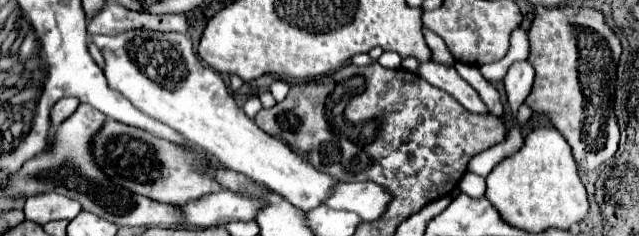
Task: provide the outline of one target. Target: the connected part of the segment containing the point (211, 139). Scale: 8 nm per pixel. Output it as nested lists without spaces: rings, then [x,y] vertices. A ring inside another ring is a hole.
[[[148,30],[129,31],[129,37],[123,35],[95,35],[93,43],[103,51],[105,57],[105,77],[111,89],[119,91],[123,97],[127,97],[139,111],[145,115],[169,125],[171,129],[179,131],[187,141],[193,145],[209,151],[219,161],[223,161],[229,169],[243,173],[247,179],[251,179],[255,185],[263,185],[269,191],[281,195],[291,205],[295,205],[301,211],[315,209],[323,205],[331,197],[333,187],[339,183],[337,177],[321,173],[315,169],[303,155],[293,151],[289,145],[285,145],[281,139],[267,135],[263,129],[255,125],[253,119],[249,119],[233,101],[229,95],[223,79],[217,71],[213,71],[209,65],[205,65],[193,51],[191,39],[185,35],[179,35],[177,41],[175,35],[163,37],[163,32]],[[136,36],[141,36],[142,41],[150,38],[169,39],[171,45],[177,51],[183,51],[183,65],[187,65],[187,73],[183,73],[183,80],[176,89],[167,89],[167,85],[159,85],[151,81],[129,55],[129,43]]]

